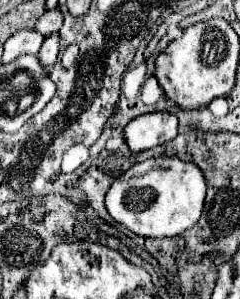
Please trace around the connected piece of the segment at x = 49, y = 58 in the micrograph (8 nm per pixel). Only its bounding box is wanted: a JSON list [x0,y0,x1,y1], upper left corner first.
[40,33,60,67]

